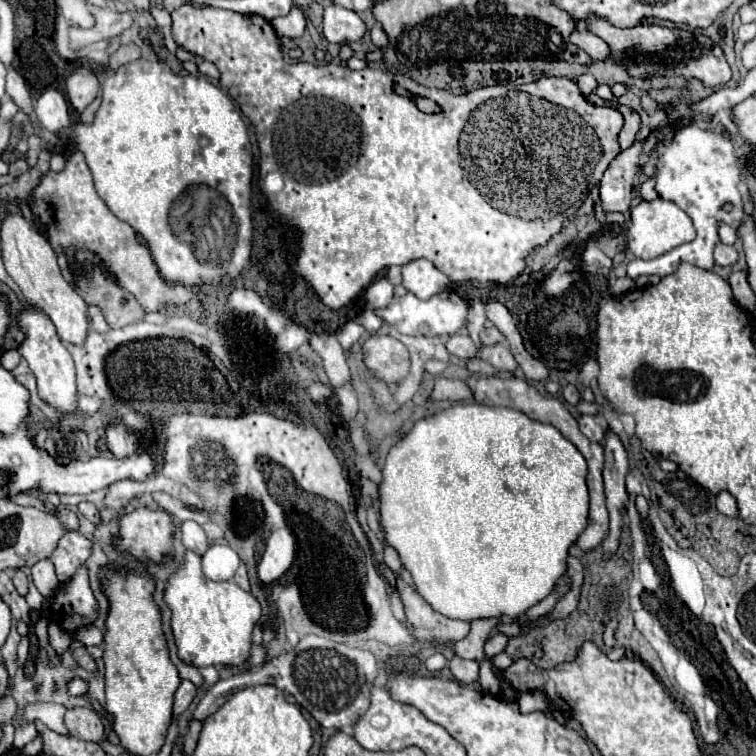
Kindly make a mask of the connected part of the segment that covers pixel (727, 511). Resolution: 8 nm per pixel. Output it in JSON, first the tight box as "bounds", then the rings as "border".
{"bounds":[717,492,739,518],"border":[[[721,492],[717,496],[717,510],[729,518],[737,518],[739,510],[737,510],[737,502],[729,492]]]}

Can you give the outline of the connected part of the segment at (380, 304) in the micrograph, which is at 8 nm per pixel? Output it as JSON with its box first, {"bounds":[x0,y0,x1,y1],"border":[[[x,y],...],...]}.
{"bounds":[365,278,393,308],"border":[[[387,278],[375,280],[365,290],[365,300],[367,300],[369,308],[387,308],[393,300],[393,284]]]}

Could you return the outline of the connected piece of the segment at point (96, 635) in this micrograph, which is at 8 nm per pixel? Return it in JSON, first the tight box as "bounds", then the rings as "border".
{"bounds":[75,626,103,646],"border":[[[81,626],[77,632],[75,632],[75,638],[79,642],[83,642],[85,646],[99,646],[103,642],[103,632],[95,626]]]}

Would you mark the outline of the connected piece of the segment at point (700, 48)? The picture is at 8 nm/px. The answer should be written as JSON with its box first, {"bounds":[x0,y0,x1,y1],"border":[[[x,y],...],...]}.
{"bounds":[587,14,731,88],"border":[[[589,14],[587,16],[587,30],[599,36],[603,42],[607,42],[611,60],[627,70],[633,78],[649,80],[653,76],[667,78],[667,76],[685,76],[685,78],[697,78],[703,82],[705,88],[721,86],[731,80],[731,68],[725,60],[725,54],[719,44],[715,44],[711,38],[703,36],[701,32],[691,32],[683,28],[665,28],[657,24],[637,24],[633,28],[617,28],[607,18]]]}

